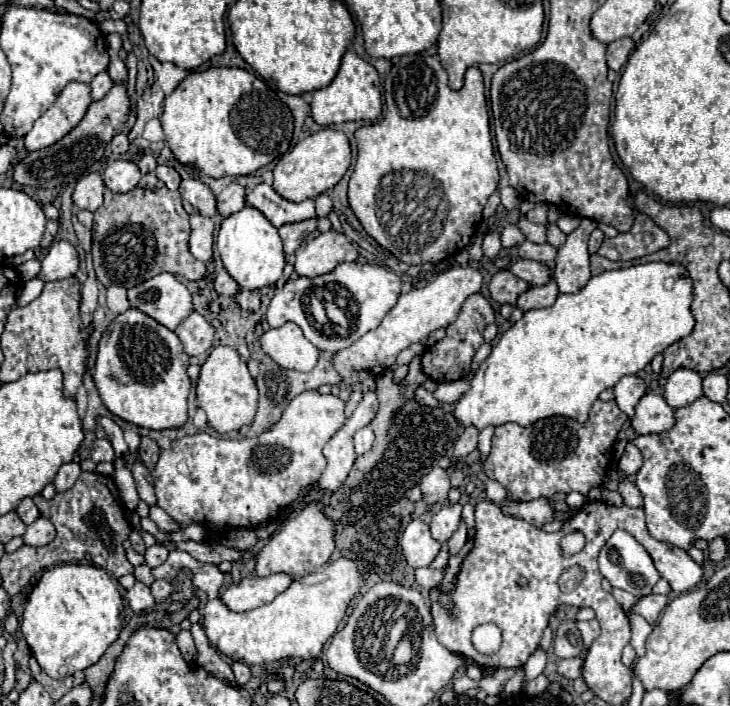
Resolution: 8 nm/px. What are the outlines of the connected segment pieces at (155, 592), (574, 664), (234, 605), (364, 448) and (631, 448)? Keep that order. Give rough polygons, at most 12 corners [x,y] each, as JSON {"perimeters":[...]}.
{"perimeters":[[[154,580],[150,590],[156,602],[166,600],[174,586],[168,580]],[[582,658],[560,660],[558,674],[576,680],[582,670]],[[248,576],[226,586],[220,600],[232,612],[272,602],[292,578]],[[364,426],[354,436],[356,454],[368,452],[374,432]],[[632,442],[620,460],[620,470],[632,476],[642,466],[642,452]]]}

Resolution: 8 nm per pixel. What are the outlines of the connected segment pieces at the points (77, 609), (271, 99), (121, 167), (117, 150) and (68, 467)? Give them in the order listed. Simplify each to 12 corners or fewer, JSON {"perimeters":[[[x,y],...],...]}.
{"perimeters":[[[92,564],[48,568],[20,630],[64,678],[118,638],[118,580]],[[242,68],[190,72],[160,120],[210,178],[286,154],[288,106]],[[114,160],[104,170],[104,186],[130,192],[142,174],[136,164]],[[114,136],[110,142],[110,150],[114,154],[128,152],[128,136]],[[64,464],[54,480],[56,492],[72,488],[80,466]]]}

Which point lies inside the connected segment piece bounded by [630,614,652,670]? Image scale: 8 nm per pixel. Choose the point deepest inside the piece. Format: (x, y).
(640, 628)

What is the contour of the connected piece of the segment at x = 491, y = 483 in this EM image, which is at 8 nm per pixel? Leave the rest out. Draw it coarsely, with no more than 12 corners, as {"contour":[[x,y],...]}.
{"contour":[[484,471],[477,477],[485,484],[488,500],[501,504],[507,490],[488,478]]}

